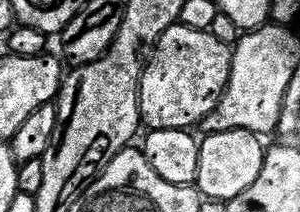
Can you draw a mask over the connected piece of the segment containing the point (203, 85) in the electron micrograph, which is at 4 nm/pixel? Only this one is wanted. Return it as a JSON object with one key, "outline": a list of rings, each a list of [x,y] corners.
{"outline":[[[176,24],[159,37],[139,81],[139,117],[148,131],[190,131],[215,110],[216,102],[229,84],[232,47],[213,35]]]}

